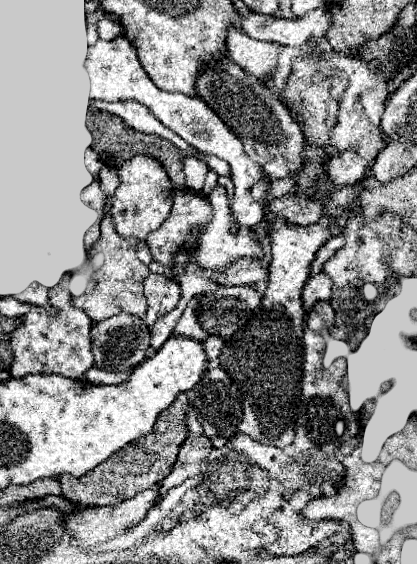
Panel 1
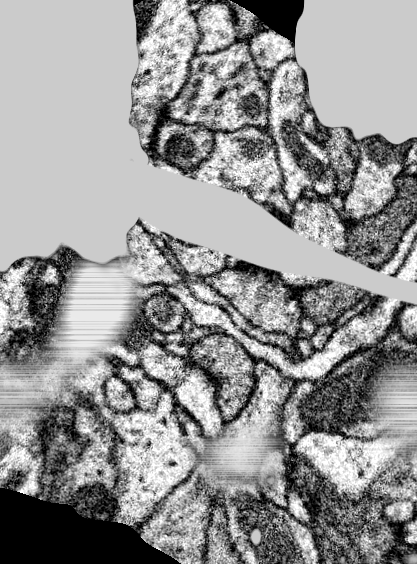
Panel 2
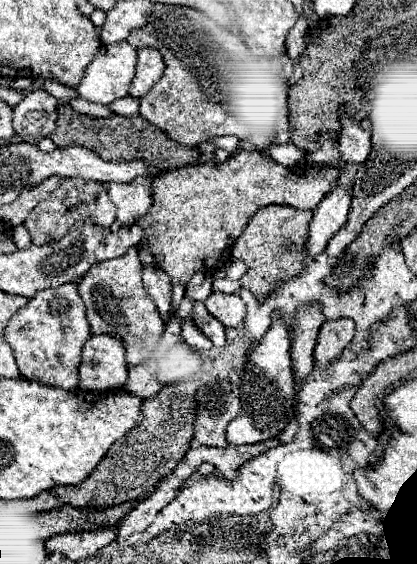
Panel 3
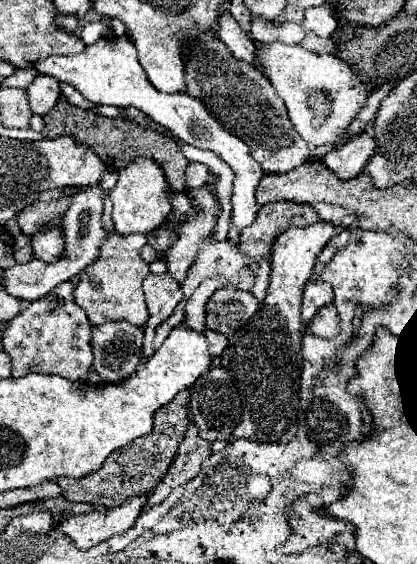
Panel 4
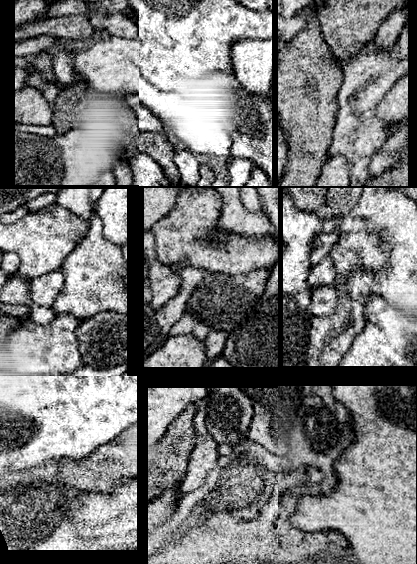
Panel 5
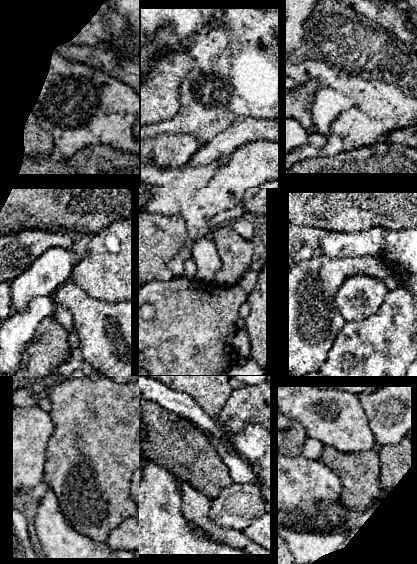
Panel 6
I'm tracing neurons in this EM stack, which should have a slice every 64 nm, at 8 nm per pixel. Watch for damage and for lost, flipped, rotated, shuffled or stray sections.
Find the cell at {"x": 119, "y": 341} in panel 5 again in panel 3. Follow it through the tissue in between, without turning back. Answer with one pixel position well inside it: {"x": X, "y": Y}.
{"x": 102, "y": 367}

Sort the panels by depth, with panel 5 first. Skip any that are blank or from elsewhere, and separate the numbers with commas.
5, 1, 4, 2, 3, 6

